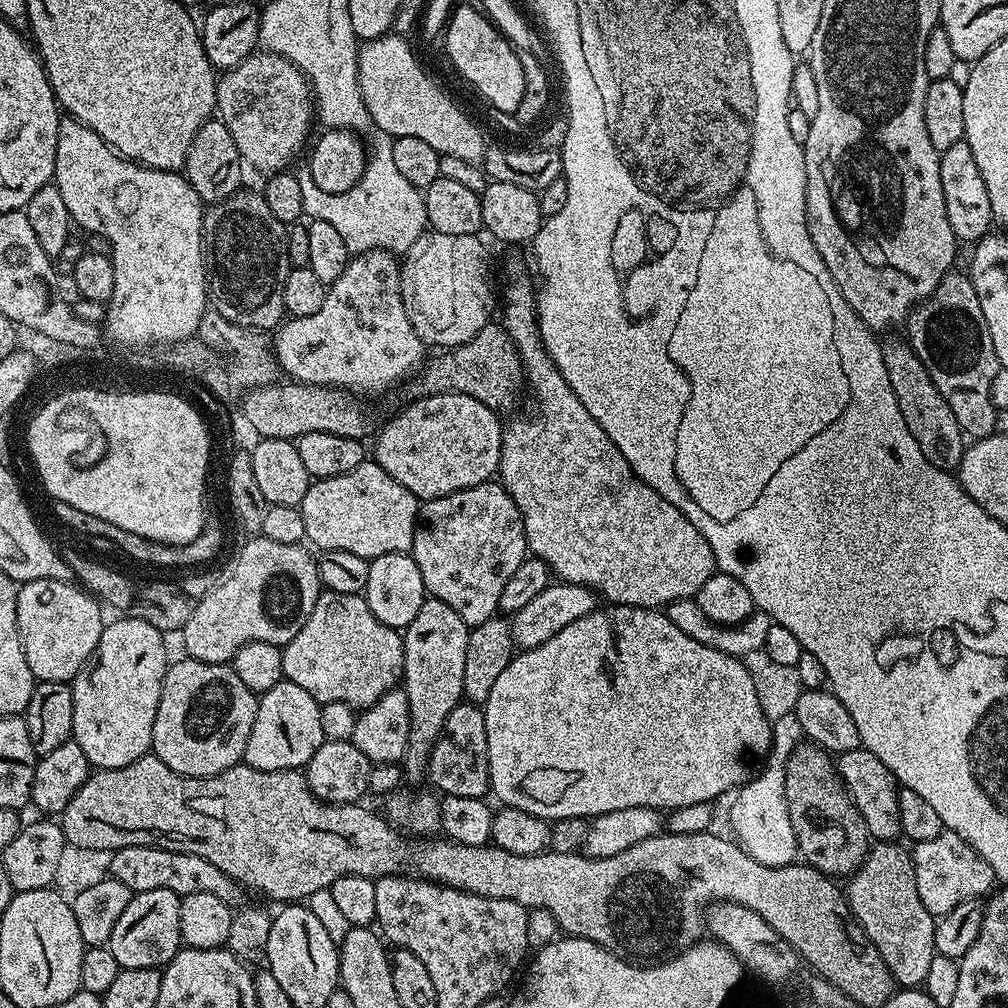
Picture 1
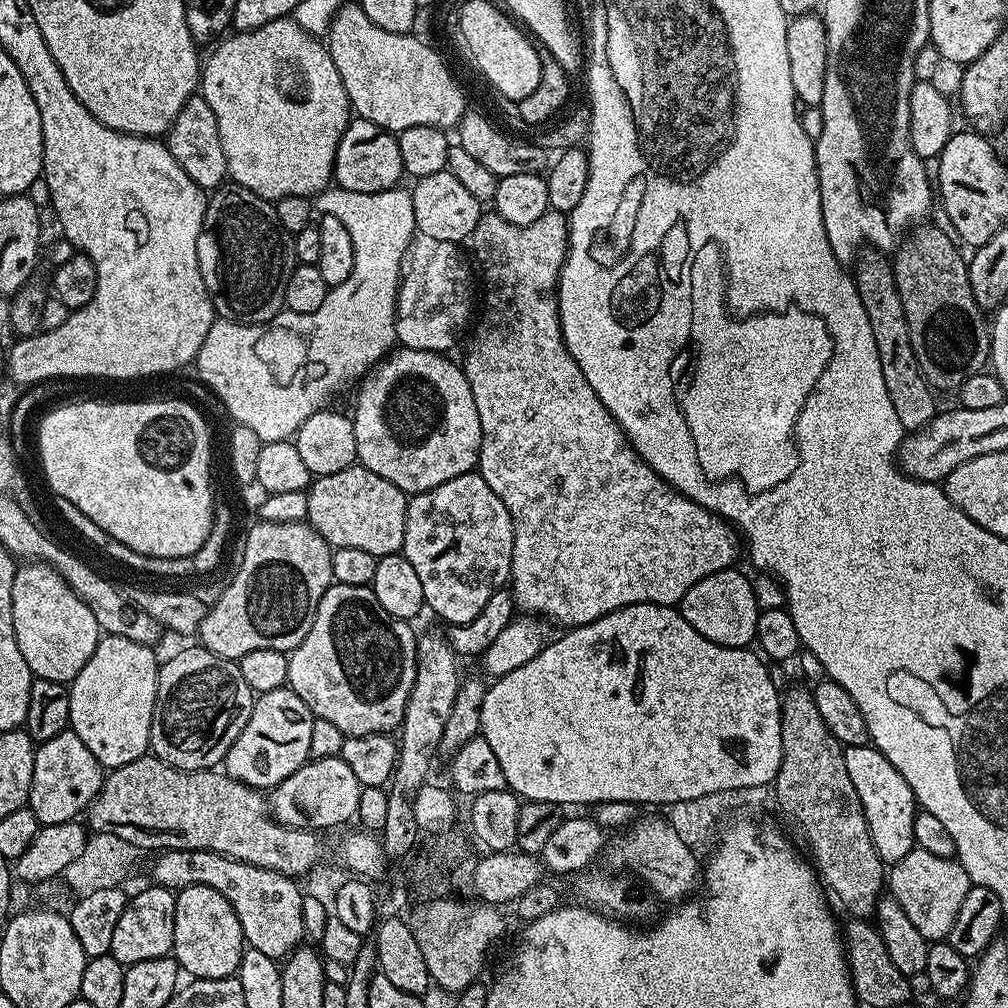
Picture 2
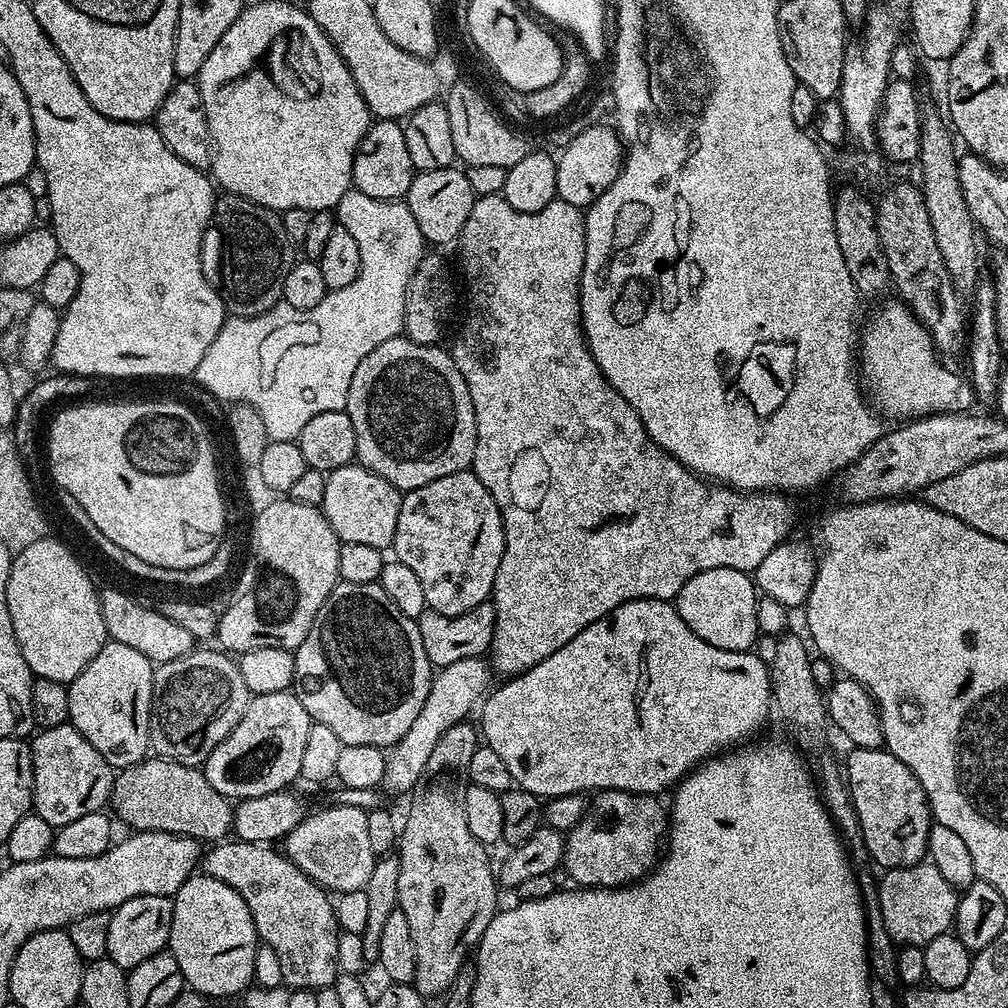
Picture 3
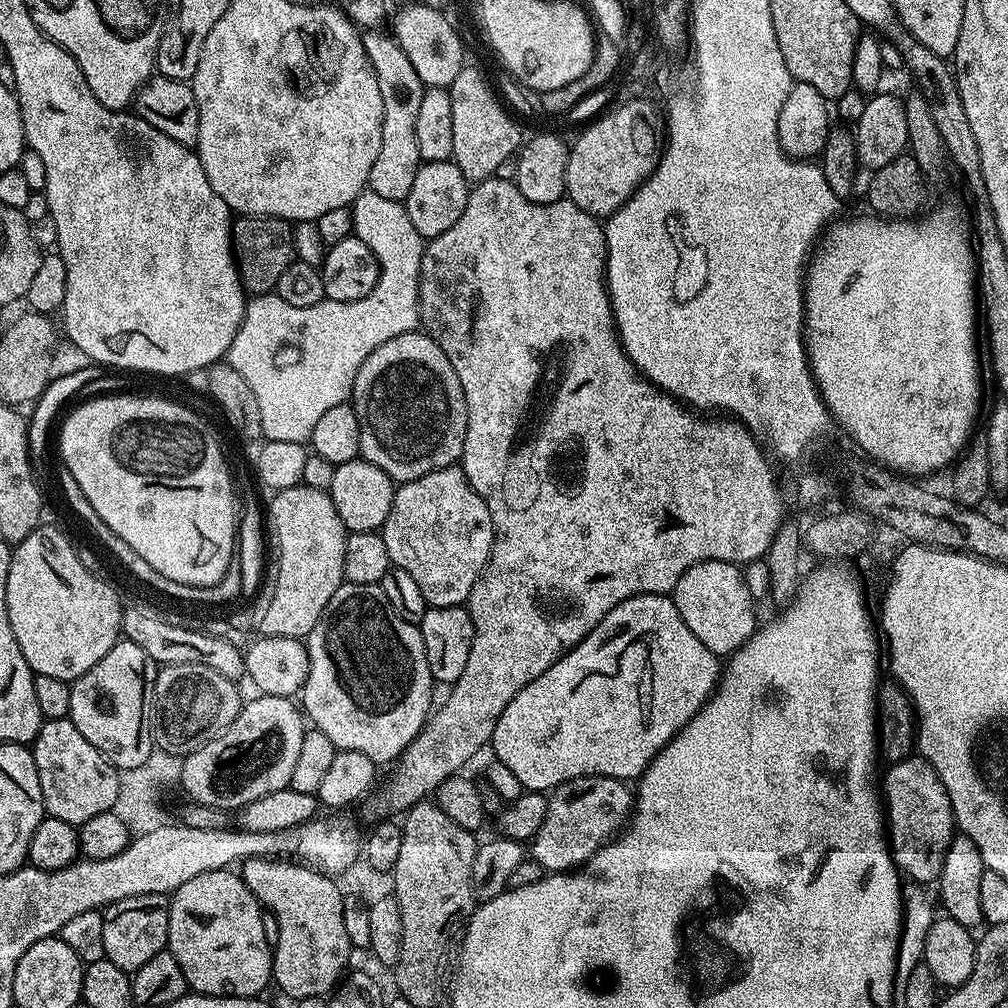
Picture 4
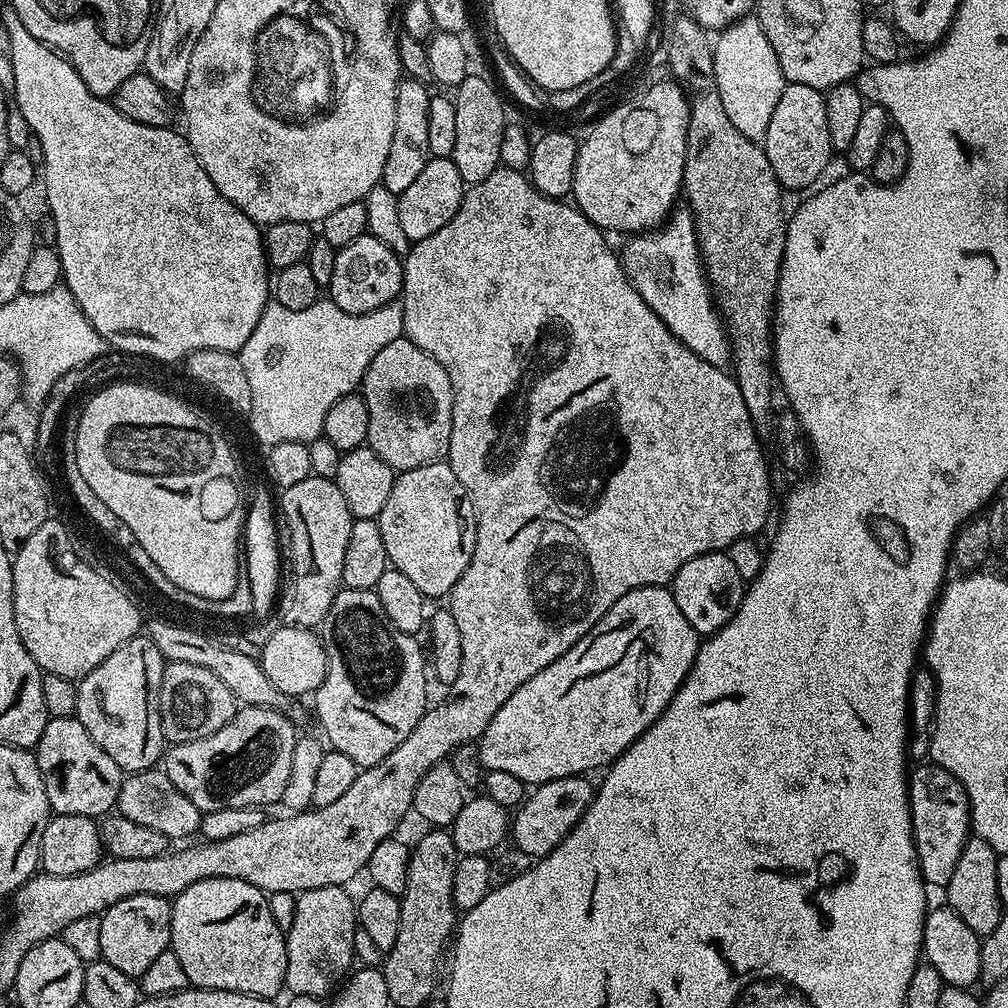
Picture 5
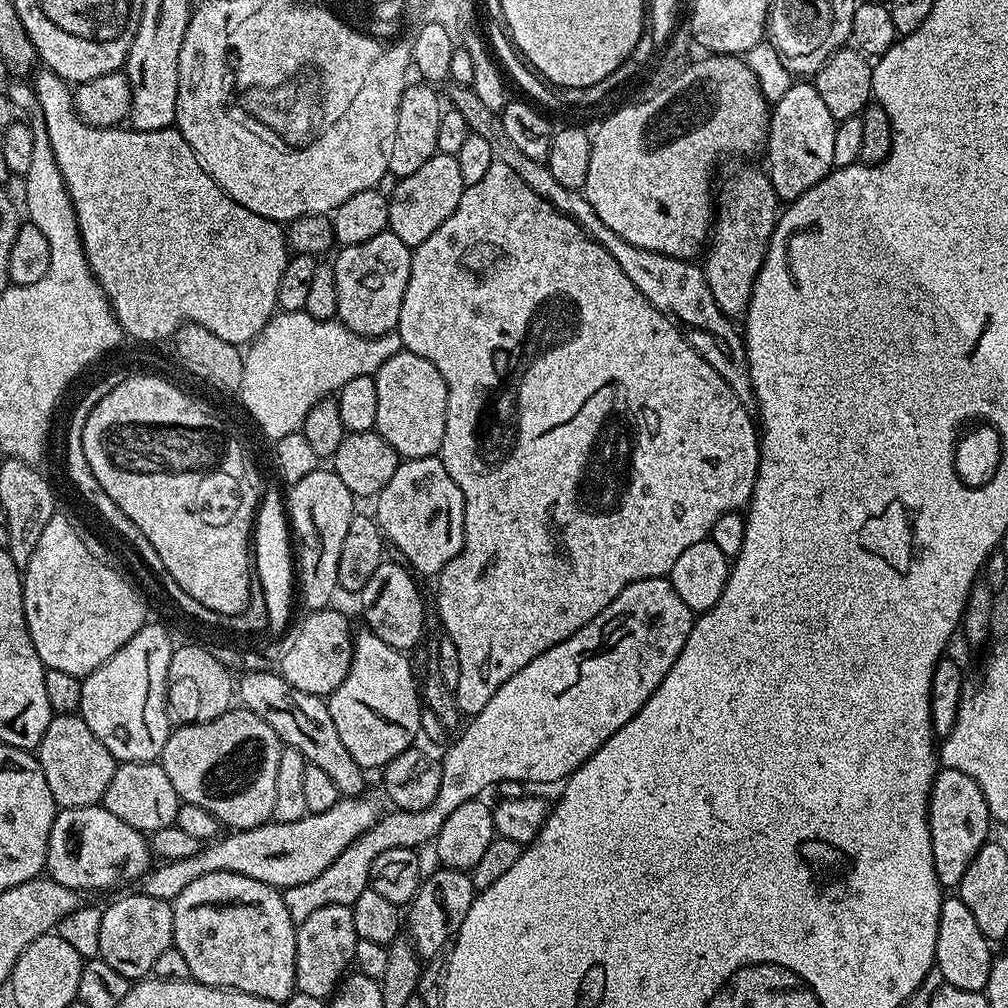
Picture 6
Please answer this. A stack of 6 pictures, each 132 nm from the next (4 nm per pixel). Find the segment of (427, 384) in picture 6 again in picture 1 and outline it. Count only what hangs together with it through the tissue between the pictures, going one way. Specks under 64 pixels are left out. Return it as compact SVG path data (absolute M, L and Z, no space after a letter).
M434 392L419 398L377 434L376 464L420 502L489 483L500 471L504 429L499 415L478 398L457 392Z

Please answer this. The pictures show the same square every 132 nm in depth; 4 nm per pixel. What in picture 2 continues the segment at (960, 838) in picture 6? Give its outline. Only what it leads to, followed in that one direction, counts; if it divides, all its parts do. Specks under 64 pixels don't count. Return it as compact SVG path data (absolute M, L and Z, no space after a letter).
M871 743L845 748L844 757L846 774L850 774L850 782L854 782L854 790L858 790L858 798L866 814L866 826L870 830L874 849L885 865L891 866L906 857L906 854L910 854L916 843L914 818L918 805L914 790L910 790L910 782L906 782L906 778L902 778L902 774L898 774L892 763L872 747Z

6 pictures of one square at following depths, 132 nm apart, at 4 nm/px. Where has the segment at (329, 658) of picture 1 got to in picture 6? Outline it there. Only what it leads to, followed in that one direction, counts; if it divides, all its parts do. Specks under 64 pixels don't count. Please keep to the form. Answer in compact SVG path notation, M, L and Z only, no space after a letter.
M367 630L357 631L353 641L352 662L342 686L327 697L330 718L334 718L334 726L338 729L338 738L342 738L342 746L350 750L350 758L358 762L365 770L383 769L395 756L417 743L416 735L420 732L420 712L422 713L421 689L418 687L418 676L412 673L412 664L405 653L394 646L386 646L378 634Z

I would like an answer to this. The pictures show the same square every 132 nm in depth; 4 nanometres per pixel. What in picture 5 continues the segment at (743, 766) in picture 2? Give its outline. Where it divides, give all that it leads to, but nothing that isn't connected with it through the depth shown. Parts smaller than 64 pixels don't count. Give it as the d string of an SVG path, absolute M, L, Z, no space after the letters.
M667 587L635 588L630 590L630 594L622 594L622 598L618 598L618 602L614 602L614 606L610 606L608 613L579 642L570 646L570 650L566 650L566 654L562 654L562 658L550 662L550 666L546 666L546 670L538 670L538 674L534 674L534 678L530 678L530 682L518 686L518 690L514 690L514 694L510 694L510 698L506 698L506 702L502 702L502 710L498 710L498 714L494 714L490 726L486 726L483 736L478 741L480 761L483 767L489 772L506 770L506 774L514 774L514 778L518 778L526 786L545 784L567 776L583 777L590 773L588 771L591 768L607 769L664 713L666 706L672 701L674 694L690 674L701 643L701 637L694 630L694 626L690 626L690 622L686 622L686 614L682 614L682 610L678 610L678 602L674 602L671 591Z

